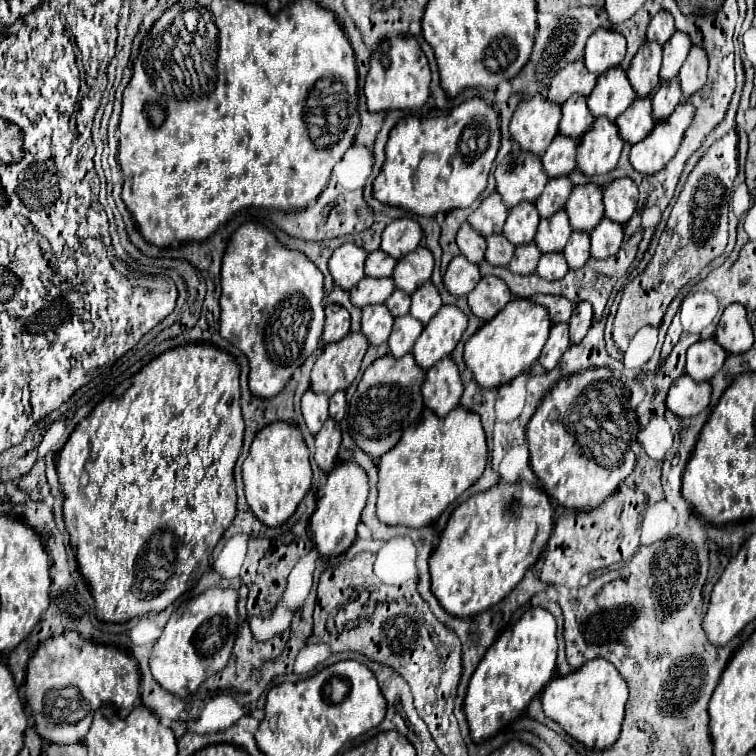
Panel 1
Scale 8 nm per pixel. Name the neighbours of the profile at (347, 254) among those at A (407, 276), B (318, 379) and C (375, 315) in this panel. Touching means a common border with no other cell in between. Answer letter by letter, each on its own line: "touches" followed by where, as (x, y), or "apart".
A: apart
B: apart
C: apart

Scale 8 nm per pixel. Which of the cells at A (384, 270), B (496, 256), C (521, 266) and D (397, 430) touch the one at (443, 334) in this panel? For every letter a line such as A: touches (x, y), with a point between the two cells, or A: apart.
A: apart
B: apart
C: apart
D: touches (417, 362)

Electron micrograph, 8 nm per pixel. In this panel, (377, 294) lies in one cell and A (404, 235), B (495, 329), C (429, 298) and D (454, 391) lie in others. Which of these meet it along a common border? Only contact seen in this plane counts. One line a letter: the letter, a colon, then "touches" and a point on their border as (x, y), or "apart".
A: apart
B: apart
C: apart
D: apart

